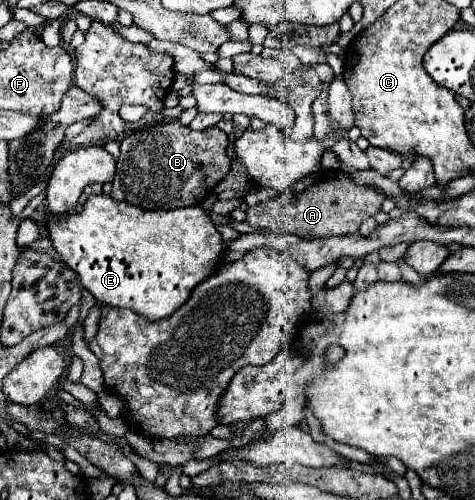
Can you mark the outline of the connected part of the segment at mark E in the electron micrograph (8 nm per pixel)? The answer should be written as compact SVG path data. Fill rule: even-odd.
M92 195L84 209L76 215L50 217L48 235L64 263L76 271L82 287L88 289L96 301L110 307L132 309L148 321L166 319L172 311L176 311L176 307L182 307L192 289L218 269L226 251L210 215L198 205L172 211L144 211L140 207L118 203L108 195Z

